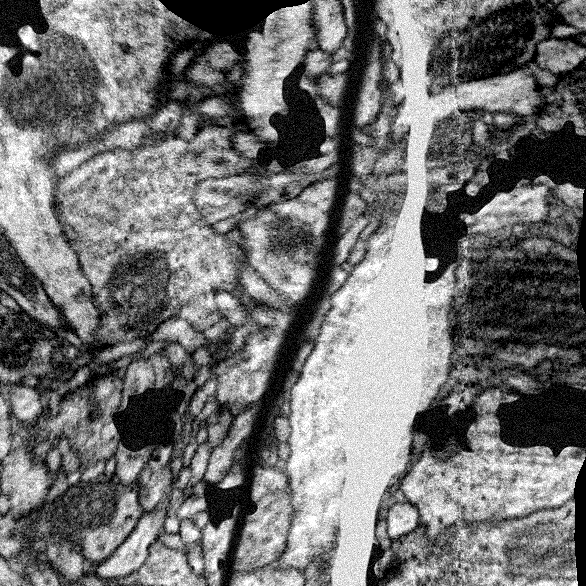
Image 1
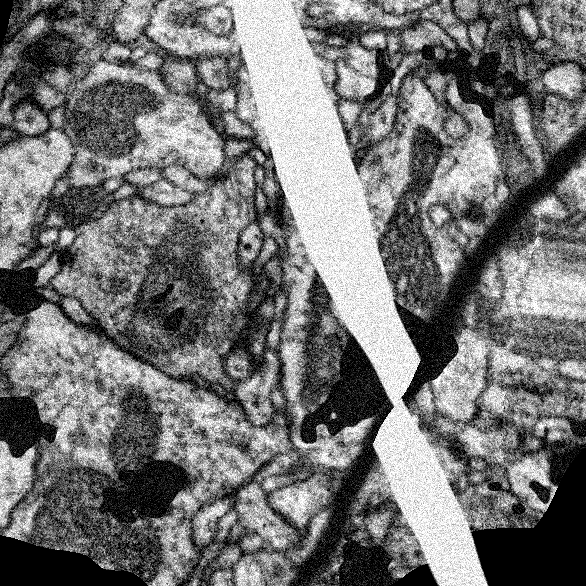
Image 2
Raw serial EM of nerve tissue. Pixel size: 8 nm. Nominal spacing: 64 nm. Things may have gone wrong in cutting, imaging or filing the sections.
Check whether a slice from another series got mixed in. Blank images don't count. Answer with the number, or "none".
none

